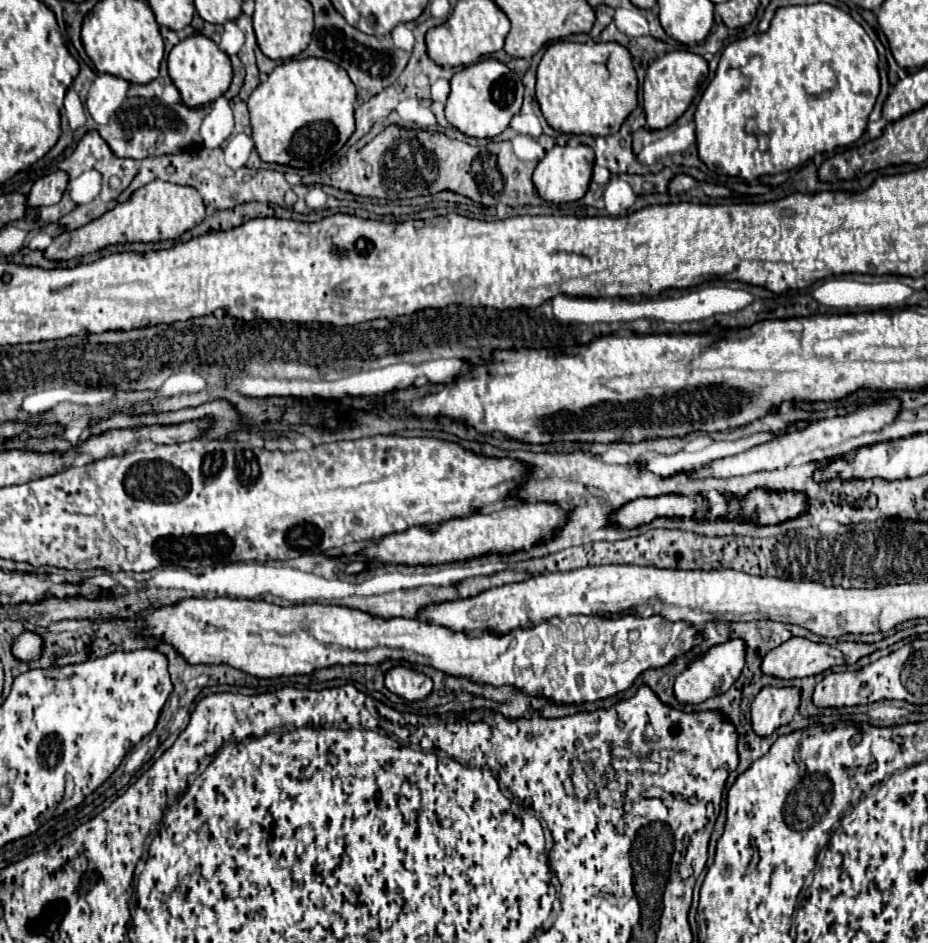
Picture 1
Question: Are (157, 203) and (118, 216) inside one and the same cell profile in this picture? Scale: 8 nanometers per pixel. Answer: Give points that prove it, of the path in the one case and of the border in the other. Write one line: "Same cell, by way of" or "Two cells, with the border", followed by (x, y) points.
Same cell, by way of (120, 214)

